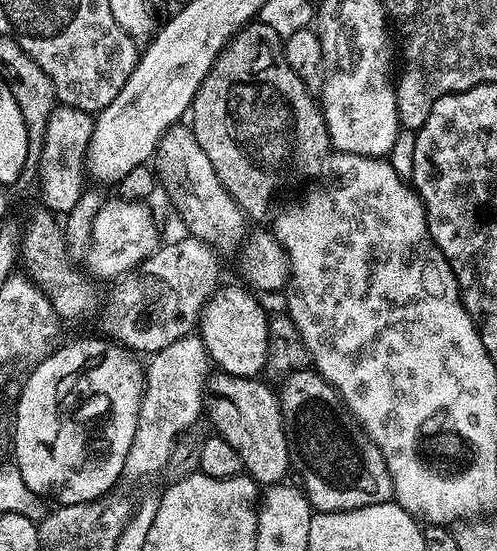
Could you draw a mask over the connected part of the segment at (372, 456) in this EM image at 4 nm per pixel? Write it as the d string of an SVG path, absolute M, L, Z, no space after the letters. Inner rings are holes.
M312 368L294 371L279 385L278 397L288 437L288 461L291 469L300 473L299 485L307 494L313 511L322 514L346 512L370 504L382 504L392 498L390 472L378 444L374 444L372 437L361 428L360 421L348 411L348 405L340 399L339 392L321 374Z

